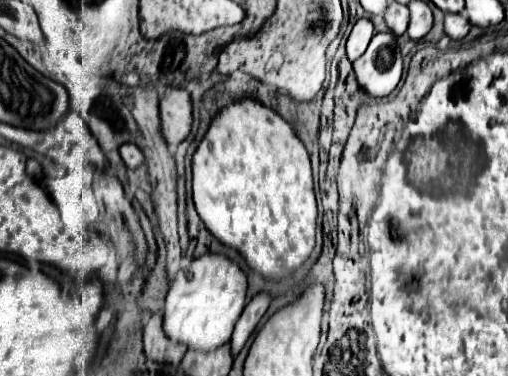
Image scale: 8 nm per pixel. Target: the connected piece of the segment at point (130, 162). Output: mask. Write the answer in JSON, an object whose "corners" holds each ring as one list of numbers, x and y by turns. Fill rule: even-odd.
{"corners":[[133,143,121,145,119,153,121,153,121,159,125,161,125,165,127,165,131,171,135,171,139,165,145,163,145,161,143,161,143,159,145,159,145,157,143,157,143,151,141,151,137,145,133,145]]}

